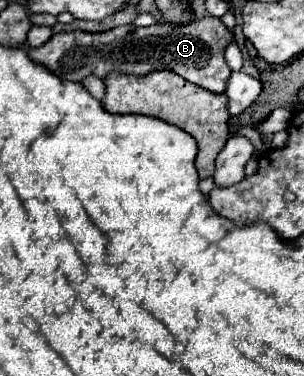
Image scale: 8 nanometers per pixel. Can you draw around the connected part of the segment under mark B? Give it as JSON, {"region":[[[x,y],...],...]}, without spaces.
{"region":[[[201,16],[189,24],[161,22],[147,28],[133,28],[127,24],[107,32],[57,32],[43,46],[29,48],[29,56],[59,78],[71,82],[81,82],[91,74],[97,78],[107,78],[111,72],[145,76],[153,70],[165,68],[205,90],[225,92],[231,74],[231,68],[225,62],[225,48],[231,40],[233,34],[219,18]]]}

